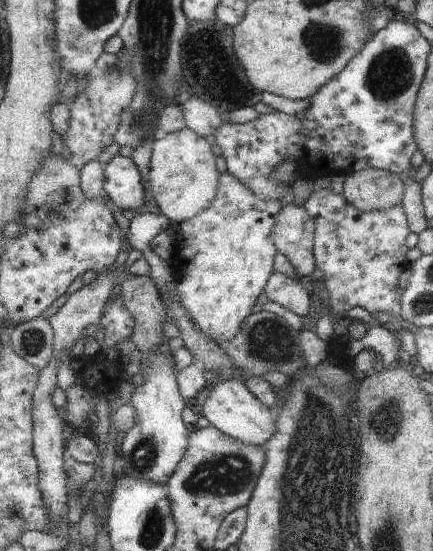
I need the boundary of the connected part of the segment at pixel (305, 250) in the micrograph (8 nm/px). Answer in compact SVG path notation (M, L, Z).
M297 204L286 205L275 225L274 241L278 250L292 263L304 281L319 269L315 258L317 222L312 214Z

